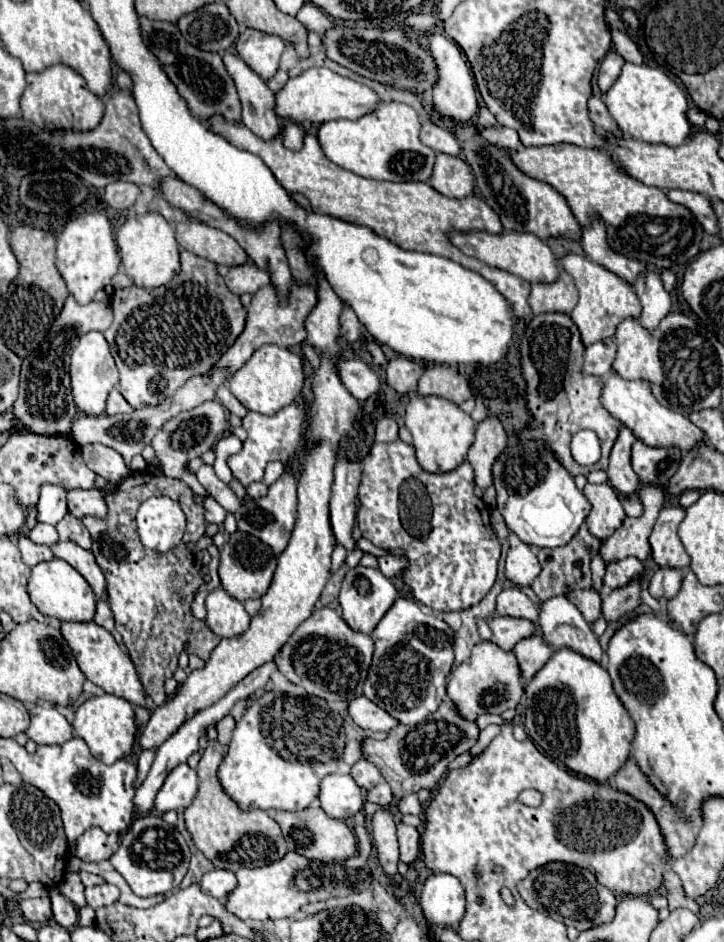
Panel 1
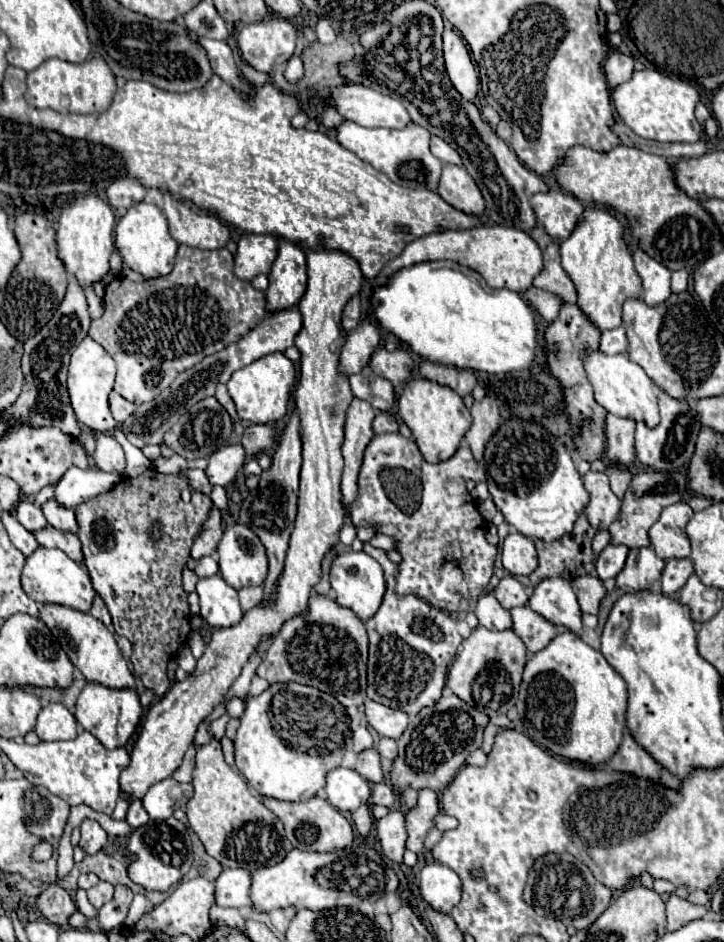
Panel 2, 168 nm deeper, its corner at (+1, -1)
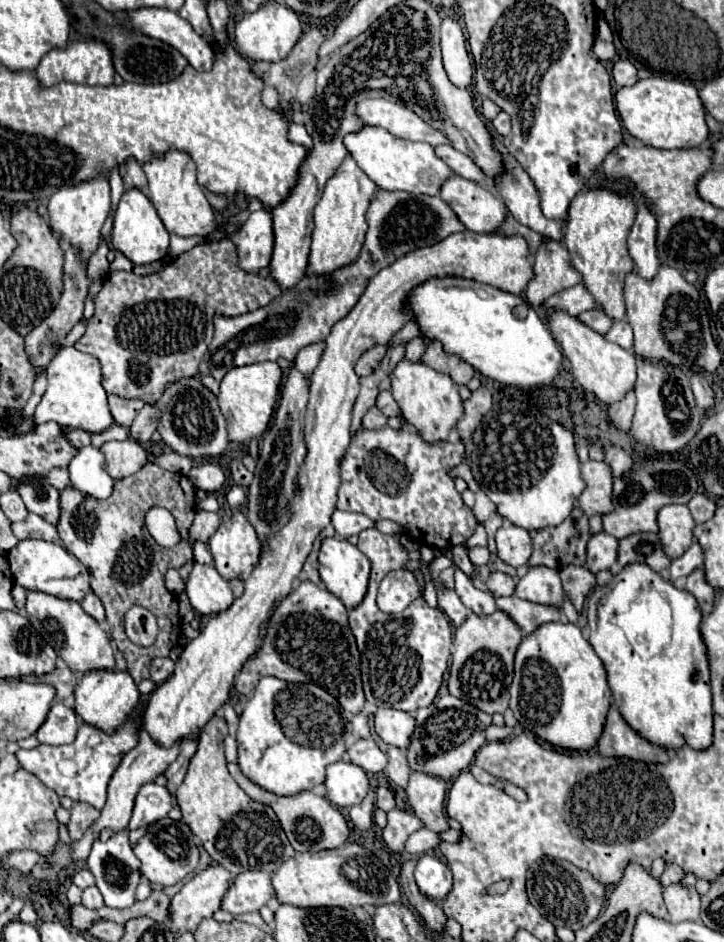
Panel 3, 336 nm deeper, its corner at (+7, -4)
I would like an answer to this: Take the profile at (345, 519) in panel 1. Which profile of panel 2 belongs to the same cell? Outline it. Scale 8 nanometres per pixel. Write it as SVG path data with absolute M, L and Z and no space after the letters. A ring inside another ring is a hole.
M353 399L353 403L347 409L347 421L345 421L345 441L343 441L343 479L341 479L341 495L343 495L343 507L349 507L357 495L359 495L359 469L363 463L363 453L369 441L375 437L373 423L375 411L373 407L363 399Z

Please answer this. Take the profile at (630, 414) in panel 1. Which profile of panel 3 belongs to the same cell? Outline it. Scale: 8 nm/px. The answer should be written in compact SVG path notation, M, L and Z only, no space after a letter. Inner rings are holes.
M555 308L545 310L545 318L549 324L549 330L563 346L563 352L573 366L573 374L575 374L577 382L587 392L593 392L603 404L613 404L613 402L621 400L621 396L625 396L625 388L635 386L637 360L631 350L625 350L625 348L605 340L601 334L597 334L593 328L585 326L579 318L571 316L565 310L555 310Z

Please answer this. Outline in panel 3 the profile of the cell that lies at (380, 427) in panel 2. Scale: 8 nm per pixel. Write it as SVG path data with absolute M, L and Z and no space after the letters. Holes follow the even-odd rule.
M373 406L373 408L363 416L363 428L377 430L377 428L383 428L383 426L387 426L387 416L385 416L377 406Z

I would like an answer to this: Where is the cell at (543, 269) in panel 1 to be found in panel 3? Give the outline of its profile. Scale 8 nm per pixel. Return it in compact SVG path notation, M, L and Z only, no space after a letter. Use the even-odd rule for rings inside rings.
M469 230L457 232L443 242L403 256L393 266L373 276L355 308L331 328L319 366L311 376L311 394L305 416L307 454L299 468L297 490L287 504L289 522L267 538L267 546L261 548L259 564L245 580L243 596L235 598L225 612L217 612L209 618L205 630L201 630L201 634L183 648L171 678L159 684L153 692L143 716L143 728L155 744L169 748L179 740L197 738L211 716L229 700L235 674L259 648L261 624L269 620L279 598L293 590L295 578L311 552L313 540L331 522L341 484L339 464L351 442L351 416L359 394L359 378L355 376L353 366L361 354L375 344L389 344L393 334L413 318L405 312L405 298L413 288L429 278L459 276L491 284L515 296L523 294L527 282L533 278L527 254L527 242L519 236L507 238L503 234L477 234Z

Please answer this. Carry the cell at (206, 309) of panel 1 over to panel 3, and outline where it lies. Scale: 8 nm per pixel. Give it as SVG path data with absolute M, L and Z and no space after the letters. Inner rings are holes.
M233 240L203 242L189 252L177 256L169 262L163 272L151 276L137 276L133 272L107 272L103 276L103 286L93 298L95 314L87 322L85 334L75 342L79 352L87 352L99 360L103 372L103 388L107 394L117 394L121 398L141 398L145 402L161 396L167 384L183 376L195 376L201 356L213 338L213 316L241 316L257 308L267 306L273 298L281 294L281 286L275 278L261 278L239 268L237 248Z

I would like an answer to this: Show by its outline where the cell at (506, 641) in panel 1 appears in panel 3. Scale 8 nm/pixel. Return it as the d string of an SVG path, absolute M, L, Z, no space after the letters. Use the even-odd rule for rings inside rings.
M461 570L455 572L455 592L457 592L457 596L461 598L461 602L463 602L471 612L489 614L489 612L495 612L495 610L497 610L495 598L493 598L491 594L487 594L487 592L477 590Z

